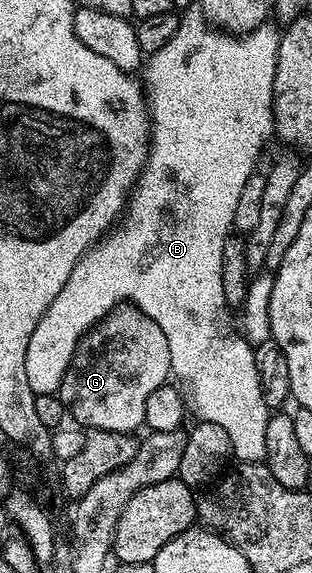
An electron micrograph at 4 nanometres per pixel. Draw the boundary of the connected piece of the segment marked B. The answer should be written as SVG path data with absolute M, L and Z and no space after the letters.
M196 18L190 21L189 27L185 24L185 21L178 22L173 42L163 45L163 49L152 52L144 64L143 90L149 105L149 121L151 124L149 156L145 162L145 168L142 169L141 176L137 178L137 185L133 188L127 200L127 206L119 226L98 239L86 251L83 258L75 265L75 269L71 269L71 277L67 277L67 285L63 285L59 297L55 297L55 301L51 301L51 305L47 305L39 325L35 325L35 333L31 333L31 341L27 345L27 353L25 354L25 368L31 389L37 396L60 392L61 382L65 380L65 375L70 369L73 355L77 352L81 338L99 320L107 317L107 313L112 311L113 308L130 302L147 317L151 317L151 321L155 321L155 325L159 325L159 329L163 329L163 337L167 337L167 349L171 353L169 369L172 378L180 384L187 396L187 407L192 418L197 421L211 422L224 428L230 437L232 458L237 463L260 463L267 453L267 421L271 414L271 408L265 404L259 393L259 373L255 373L254 348L240 334L224 335L217 328L217 322L221 319L221 311L226 310L225 294L223 293L223 245L231 238L235 204L239 202L239 192L243 189L243 185L247 185L247 177L251 177L258 170L257 162L261 159L261 150L264 149L265 142L269 138L272 140L275 135L273 86L275 85L277 39L273 37L271 39L253 39L257 37L250 37L245 33L230 33L220 29L211 29L210 24L204 18Z

